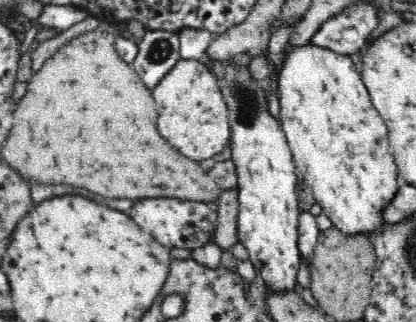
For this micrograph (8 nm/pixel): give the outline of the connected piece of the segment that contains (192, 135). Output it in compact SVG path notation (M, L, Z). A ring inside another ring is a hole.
M180 59L152 90L158 106L158 130L170 146L178 148L190 160L212 158L230 143L226 103L218 89L216 77L209 72L205 61Z

